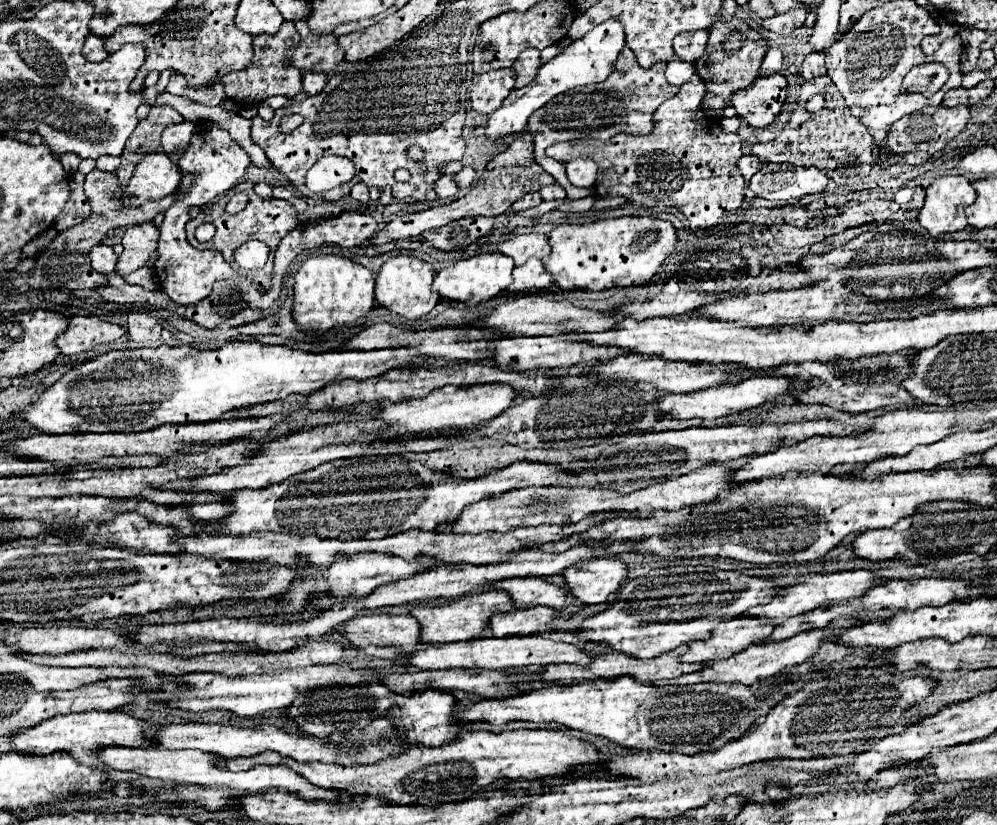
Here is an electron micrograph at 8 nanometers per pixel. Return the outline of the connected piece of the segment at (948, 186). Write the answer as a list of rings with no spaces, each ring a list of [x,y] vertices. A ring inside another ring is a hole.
[[[963,175],[937,177],[925,195],[925,205],[919,213],[919,223],[933,239],[967,227],[965,209],[977,199],[975,189]]]

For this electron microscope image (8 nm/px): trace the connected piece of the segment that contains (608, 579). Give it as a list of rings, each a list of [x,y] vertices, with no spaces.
[[[615,557],[581,561],[565,569],[565,579],[581,603],[605,603],[627,579],[627,565]]]

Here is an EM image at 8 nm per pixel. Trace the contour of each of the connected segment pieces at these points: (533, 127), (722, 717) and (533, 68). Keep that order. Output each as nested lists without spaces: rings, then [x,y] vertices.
[[[623,47],[615,61],[613,73],[607,81],[597,85],[587,85],[581,89],[571,89],[569,93],[561,93],[553,99],[553,103],[543,105],[529,117],[529,133],[533,135],[533,153],[536,162],[551,174],[561,185],[570,199],[580,199],[595,195],[594,189],[573,186],[565,172],[565,165],[547,157],[545,149],[557,141],[569,139],[599,139],[607,141],[609,137],[625,131],[631,135],[647,135],[651,131],[651,115],[655,109],[671,95],[675,95],[677,87],[669,85],[665,79],[666,63],[658,62],[651,69],[643,69],[635,53]]]
[[[617,677],[615,681],[585,681],[579,685],[569,687],[541,687],[533,689],[529,693],[521,693],[507,699],[485,699],[471,707],[459,707],[457,719],[459,721],[489,721],[495,725],[503,725],[507,721],[523,719],[533,723],[543,721],[555,721],[571,729],[579,729],[583,733],[591,735],[603,735],[627,749],[637,751],[677,751],[685,755],[695,755],[701,751],[721,749],[725,743],[741,737],[749,731],[749,727],[755,723],[759,709],[759,697],[753,693],[751,687],[745,687],[741,683],[725,685],[725,683],[697,683],[697,685],[685,685],[683,689],[675,685],[657,687],[651,681],[635,681],[633,677]]]
[[[525,49],[517,61],[513,63],[515,73],[517,73],[517,81],[515,87],[525,87],[529,81],[533,81],[533,77],[537,77],[537,69],[541,67],[541,51],[539,49]]]

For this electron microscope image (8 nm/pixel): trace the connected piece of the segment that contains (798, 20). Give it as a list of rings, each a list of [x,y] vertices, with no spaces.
[[[805,9],[789,11],[789,13],[783,13],[783,15],[773,15],[773,17],[763,19],[761,27],[769,29],[769,31],[775,31],[775,33],[781,33],[781,35],[789,35],[795,27],[801,27],[803,25],[805,15],[807,15]]]

